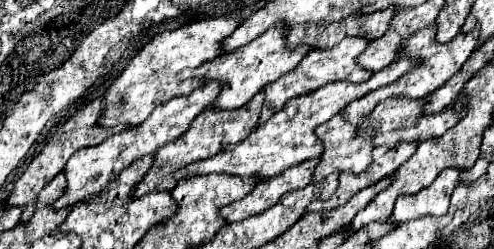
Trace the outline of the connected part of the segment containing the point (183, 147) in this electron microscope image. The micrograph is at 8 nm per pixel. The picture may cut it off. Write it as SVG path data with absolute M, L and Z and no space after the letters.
M258 92L246 106L236 108L236 110L206 108L202 114L198 114L198 118L194 118L194 124L190 124L184 134L180 134L174 142L166 142L166 146L160 146L160 150L154 152L154 164L150 166L148 174L136 184L130 198L132 196L144 196L144 194L152 192L152 188L158 186L158 182L162 178L166 178L168 174L184 168L186 164L206 160L206 158L218 154L220 150L224 150L226 146L242 142L254 130L256 120L260 118L260 110L262 110L262 92Z

